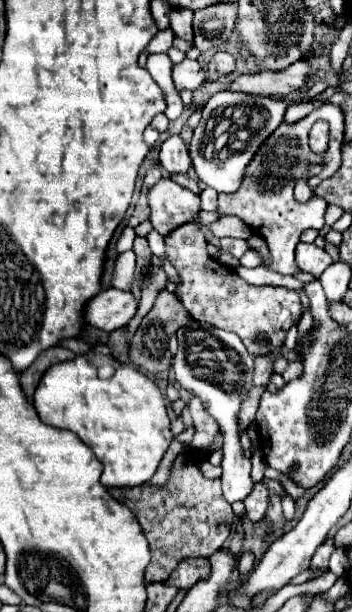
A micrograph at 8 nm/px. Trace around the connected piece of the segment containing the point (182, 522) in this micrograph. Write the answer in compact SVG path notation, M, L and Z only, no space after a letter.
M219 432L209 448L177 456L171 480L165 488L153 488L149 484L137 488L109 488L109 494L135 514L149 542L151 562L145 570L147 582L165 582L183 558L209 558L213 552L221 550L229 538L235 514L221 496L221 482L205 478L197 466L199 460L207 458L209 452L221 450L221 446L223 436Z

